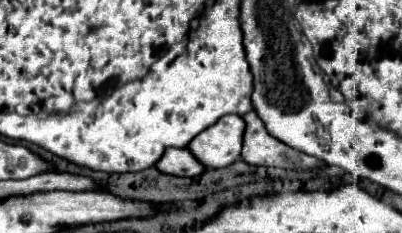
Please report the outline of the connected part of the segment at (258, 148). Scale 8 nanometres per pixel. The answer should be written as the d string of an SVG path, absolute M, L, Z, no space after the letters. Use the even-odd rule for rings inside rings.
M250 111L242 115L246 123L244 131L244 145L242 145L242 161L250 165L268 165L268 167L282 167L282 169L314 169L320 167L322 163L316 157L310 157L302 151L296 151L272 135L268 135L262 119Z

